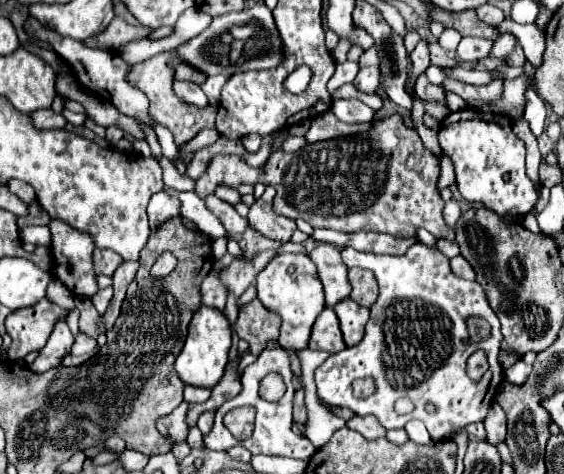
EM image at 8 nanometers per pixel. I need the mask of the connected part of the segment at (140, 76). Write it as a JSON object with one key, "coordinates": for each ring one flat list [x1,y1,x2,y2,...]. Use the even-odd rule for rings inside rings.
{"coordinates":[[173,51,159,53,159,55,139,63,139,65,131,67,131,83,135,83,135,87,139,87,149,97,149,101,151,101,151,105,149,105,151,117,157,123,169,127,169,131,175,137,175,143,183,145,183,143,189,143,201,129,213,129,215,127,217,107,215,105,207,105,205,109,199,109,199,107,191,107,191,105,185,105,185,103,179,101,179,97,173,91,175,63,177,63,177,57,175,57]]}

